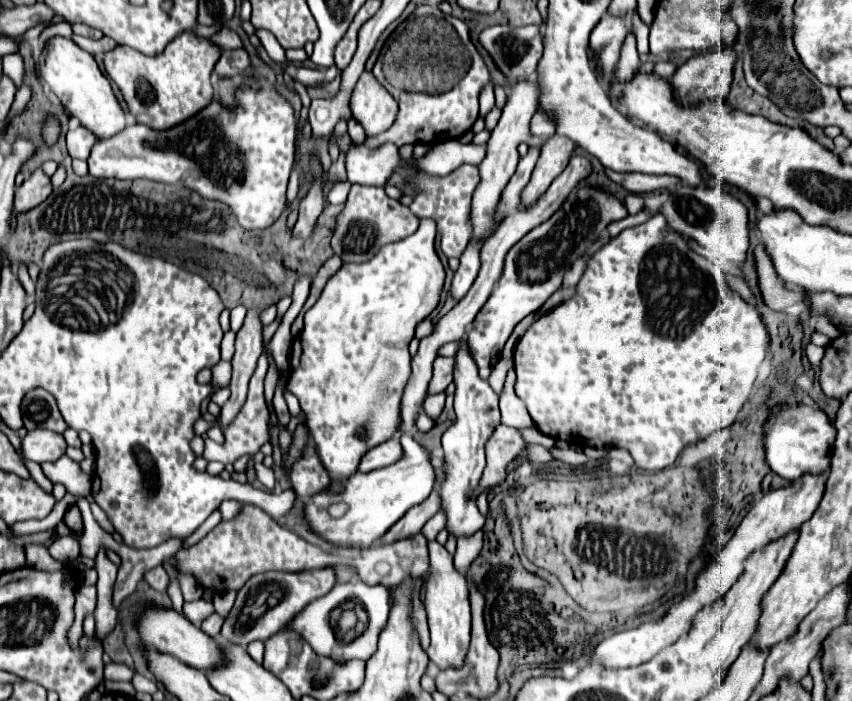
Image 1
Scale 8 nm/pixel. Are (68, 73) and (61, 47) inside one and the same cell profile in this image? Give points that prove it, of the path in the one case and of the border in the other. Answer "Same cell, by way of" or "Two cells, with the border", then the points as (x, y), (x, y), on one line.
Same cell, by way of (64, 60)

